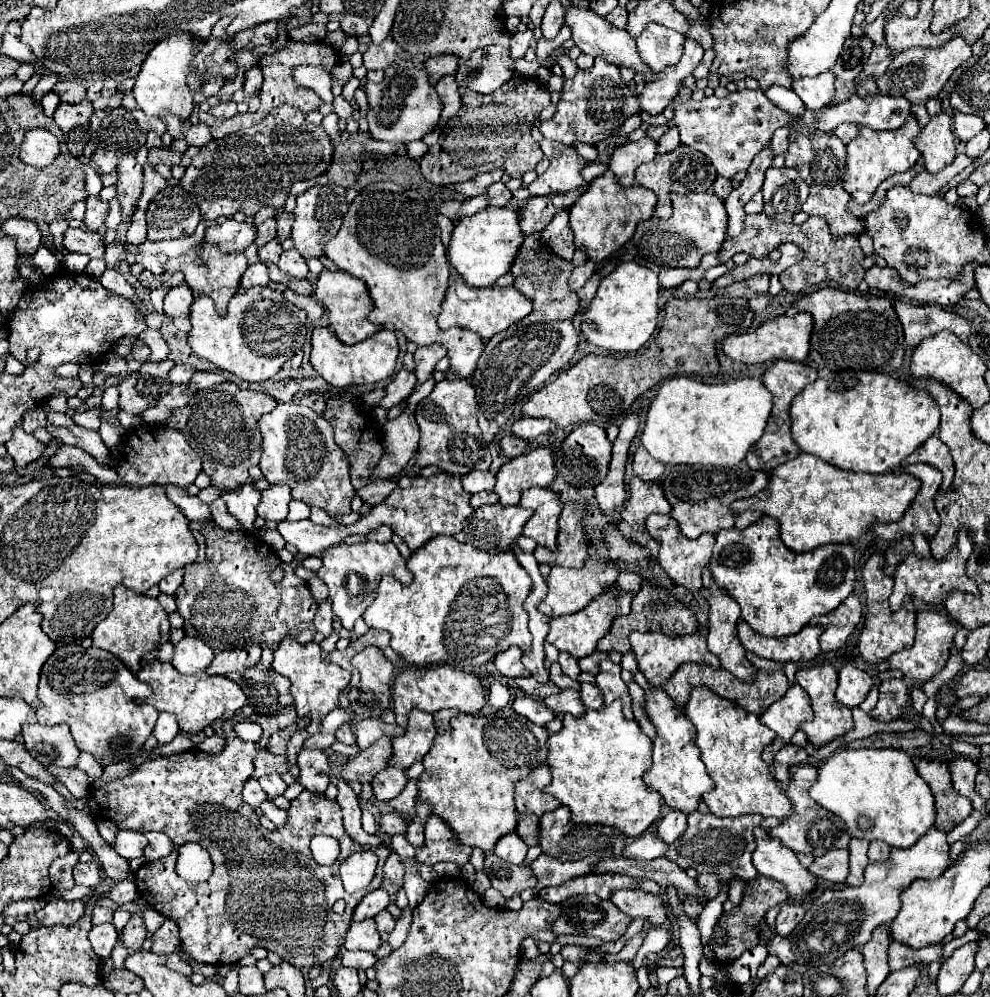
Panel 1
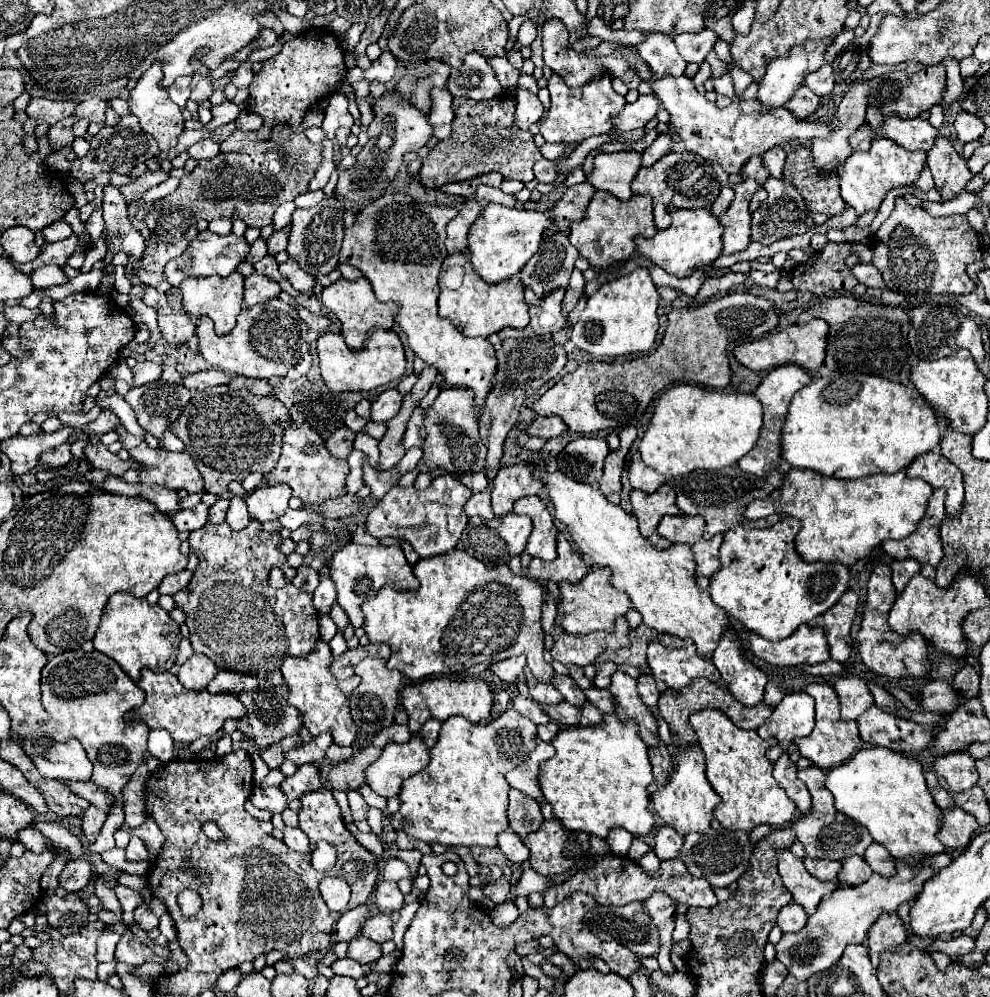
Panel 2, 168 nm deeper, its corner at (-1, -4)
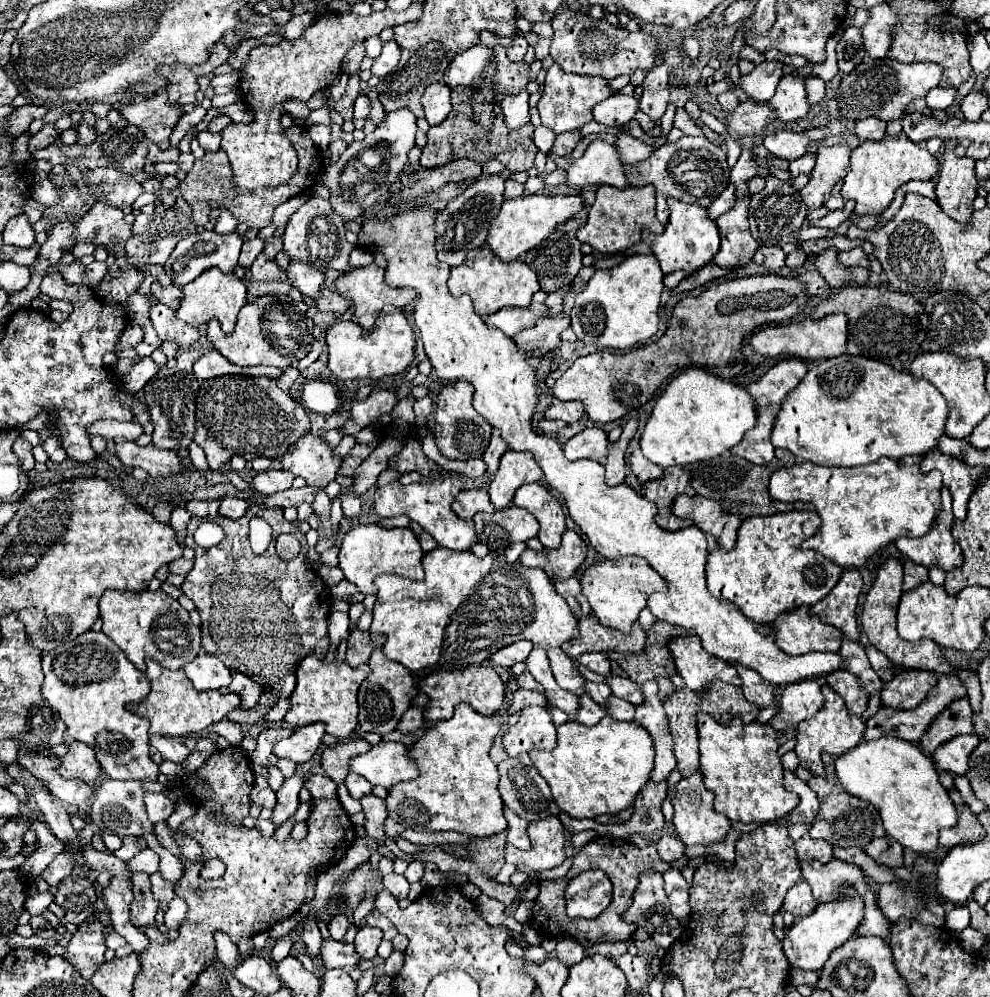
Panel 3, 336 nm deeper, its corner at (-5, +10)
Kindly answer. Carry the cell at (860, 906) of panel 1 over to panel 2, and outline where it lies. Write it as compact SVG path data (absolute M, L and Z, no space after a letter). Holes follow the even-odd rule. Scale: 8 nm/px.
M924 857L916 863L896 861L894 877L886 879L878 873L872 873L872 877L858 887L842 885L834 889L828 897L820 901L818 911L812 917L808 917L808 923L800 931L782 935L782 939L776 945L776 959L782 961L788 973L792 973L798 981L806 981L810 975L832 967L842 957L846 945L860 945L866 941L866 933L876 923L878 915L896 913L902 903L914 901L918 897L922 883L926 883L934 875L934 869L930 865L924 865L924 861Z

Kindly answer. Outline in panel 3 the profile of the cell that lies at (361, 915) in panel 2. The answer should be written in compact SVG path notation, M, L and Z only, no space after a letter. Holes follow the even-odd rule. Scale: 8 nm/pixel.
M340 913L340 915L332 917L332 921L330 921L330 925L328 925L330 937L332 937L334 941L342 941L344 935L346 935L346 931L348 931L348 925L350 925L350 919L348 919L346 913Z

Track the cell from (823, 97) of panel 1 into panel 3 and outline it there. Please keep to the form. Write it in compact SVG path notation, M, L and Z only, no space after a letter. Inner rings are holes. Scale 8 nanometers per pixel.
M784 75L768 105L772 107L776 119L780 121L802 119L810 109L810 103L806 101L804 79L794 75Z

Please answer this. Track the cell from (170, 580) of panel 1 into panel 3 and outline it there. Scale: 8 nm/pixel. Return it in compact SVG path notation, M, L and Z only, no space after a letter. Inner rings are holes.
M180 557L180 559L170 563L170 573L182 573L182 575L186 575L190 569L192 569L192 559L186 559L186 557Z

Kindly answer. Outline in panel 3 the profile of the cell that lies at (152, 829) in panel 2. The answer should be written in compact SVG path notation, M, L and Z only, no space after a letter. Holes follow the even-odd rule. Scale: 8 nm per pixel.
M146 793L144 803L146 803L146 811L152 823L166 821L174 813L174 807L176 807L164 793Z

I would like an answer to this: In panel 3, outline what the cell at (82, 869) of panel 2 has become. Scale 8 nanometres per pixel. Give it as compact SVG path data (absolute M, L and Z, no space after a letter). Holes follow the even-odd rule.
M58 853L54 861L40 873L40 879L44 879L48 885L58 885L66 875L70 875L72 869L74 869L74 861L70 861L66 853Z

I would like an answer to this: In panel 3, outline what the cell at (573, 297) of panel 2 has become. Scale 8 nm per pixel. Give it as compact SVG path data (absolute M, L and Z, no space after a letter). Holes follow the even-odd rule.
M570 287L568 289L560 289L560 291L554 291L554 293L550 293L548 295L548 299L546 299L546 305L548 305L548 309L550 309L550 315L558 315L560 313L560 309L562 309L562 303L564 303L564 295L570 291Z

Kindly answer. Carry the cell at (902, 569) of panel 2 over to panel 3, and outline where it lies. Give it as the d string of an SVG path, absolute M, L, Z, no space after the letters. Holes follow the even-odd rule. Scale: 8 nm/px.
M904 561L904 591L916 589L926 581L928 581L928 569L924 565L920 567L912 561Z

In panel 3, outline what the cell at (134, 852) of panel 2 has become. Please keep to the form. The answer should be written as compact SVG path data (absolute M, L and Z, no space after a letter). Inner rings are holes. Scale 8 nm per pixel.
M124 837L122 839L122 847L120 849L116 849L114 851L114 855L118 857L118 859L122 859L122 861L130 861L138 851L142 851L146 847L146 841L144 841L144 837Z

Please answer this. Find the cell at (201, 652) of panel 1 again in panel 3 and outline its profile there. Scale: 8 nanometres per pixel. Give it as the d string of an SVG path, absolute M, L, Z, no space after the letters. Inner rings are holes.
M206 651L190 661L184 671L198 691L216 691L232 683L232 671L222 661L218 661L218 657L210 657Z

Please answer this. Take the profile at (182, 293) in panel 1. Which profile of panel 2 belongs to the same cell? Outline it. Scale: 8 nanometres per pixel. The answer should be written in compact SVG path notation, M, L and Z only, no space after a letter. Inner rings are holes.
M184 309L176 311L176 313L166 313L166 315L158 315L158 327L162 331L162 339L178 345L178 343L186 343L196 329L196 323L190 319L190 315L186 315Z

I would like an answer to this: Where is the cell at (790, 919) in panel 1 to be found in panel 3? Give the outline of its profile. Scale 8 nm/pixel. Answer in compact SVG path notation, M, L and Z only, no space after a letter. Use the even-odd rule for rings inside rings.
M800 879L798 885L790 887L790 891L786 893L786 899L784 899L784 911L792 913L794 917L804 917L804 915L814 913L816 905L818 903L812 897L812 889L804 879Z

